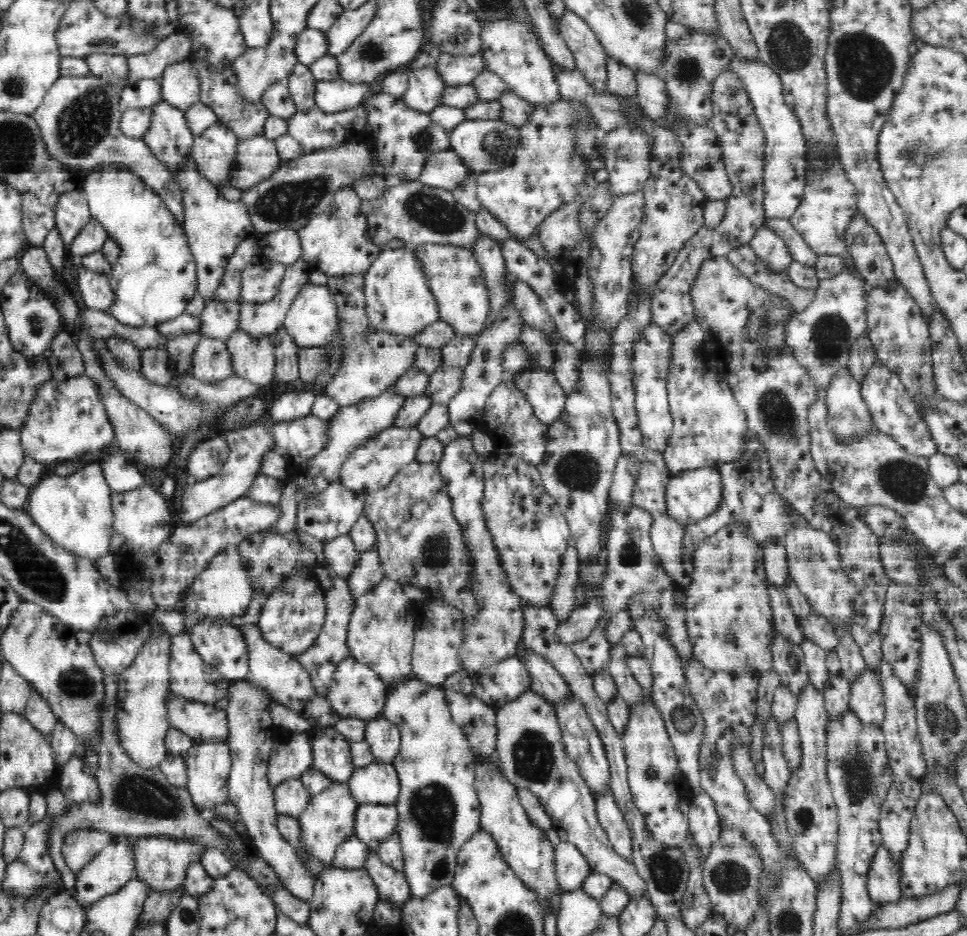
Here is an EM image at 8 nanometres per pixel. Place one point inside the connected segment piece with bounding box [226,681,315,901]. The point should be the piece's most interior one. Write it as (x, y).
(251, 729)

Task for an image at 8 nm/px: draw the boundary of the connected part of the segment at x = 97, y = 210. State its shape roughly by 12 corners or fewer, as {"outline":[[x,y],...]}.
{"outline":[[132,174],[85,178],[122,250],[105,315],[158,327],[197,292],[184,231]]}

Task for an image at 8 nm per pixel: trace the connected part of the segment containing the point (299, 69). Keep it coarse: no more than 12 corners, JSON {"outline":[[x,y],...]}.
{"outline":[[298,62],[289,84],[298,114],[318,108],[318,81]]}

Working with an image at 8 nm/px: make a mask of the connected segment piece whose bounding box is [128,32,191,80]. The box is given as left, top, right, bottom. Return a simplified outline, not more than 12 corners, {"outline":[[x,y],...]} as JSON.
{"outline":[[172,33],[154,52],[128,57],[130,80],[160,78],[186,58],[189,38]]}

